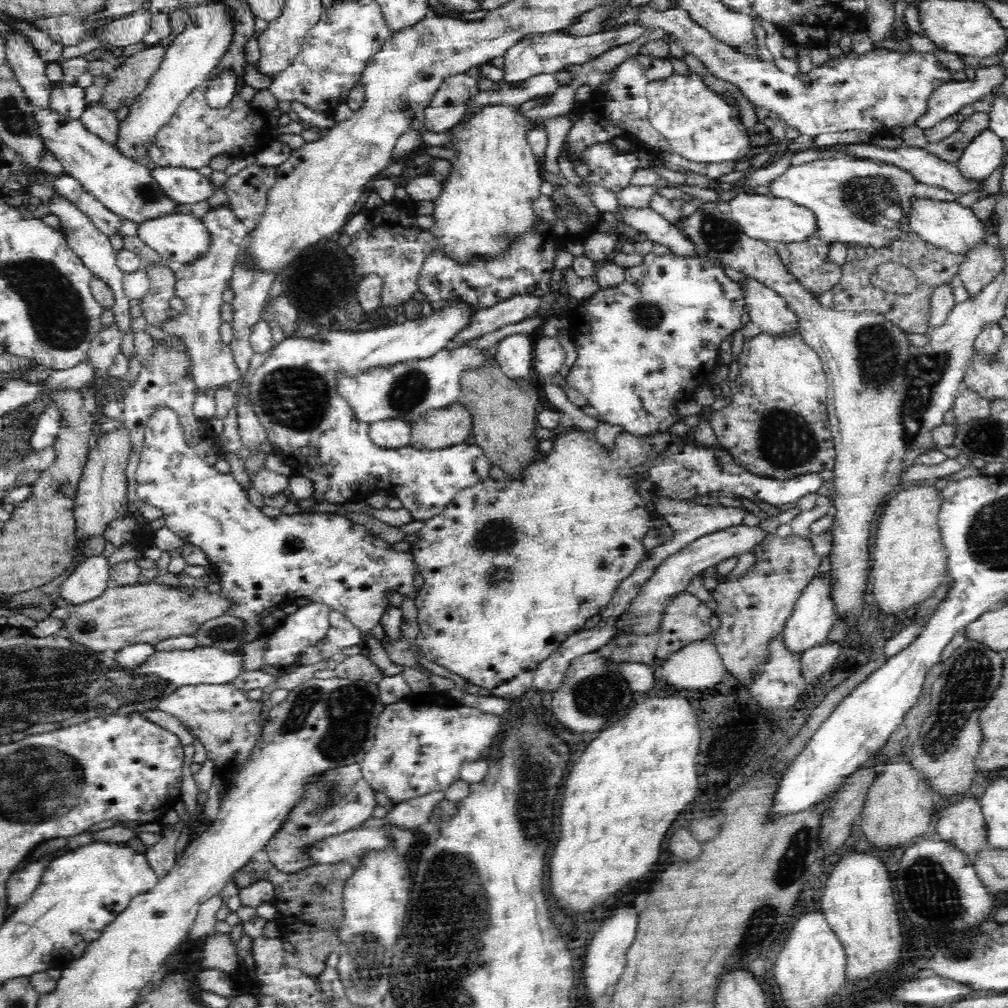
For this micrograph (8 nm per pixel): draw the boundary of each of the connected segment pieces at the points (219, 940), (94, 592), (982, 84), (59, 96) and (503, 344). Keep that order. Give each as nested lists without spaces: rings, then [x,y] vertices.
[[[215,931],[208,934],[201,947],[201,955],[201,966],[205,969],[218,969],[231,974],[240,970],[240,957],[229,934]]]
[[[99,553],[90,556],[62,582],[56,595],[78,606],[102,594],[109,586],[109,560]]]
[[[1000,64],[988,67],[979,66],[973,80],[944,82],[929,96],[925,115],[917,118],[918,128],[926,130],[952,113],[958,112],[965,104],[988,97],[989,92],[998,86],[1005,77],[1006,68]]]
[[[64,81],[54,83],[50,90],[50,108],[61,114],[62,117],[81,120],[83,112],[89,107],[84,97],[84,88],[76,85],[69,84]]]
[[[524,333],[510,334],[498,342],[495,360],[508,378],[530,379],[534,360],[533,342]]]

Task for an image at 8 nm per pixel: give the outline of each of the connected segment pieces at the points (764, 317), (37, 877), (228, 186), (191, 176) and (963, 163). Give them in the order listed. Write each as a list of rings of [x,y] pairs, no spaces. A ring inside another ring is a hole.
[[[747,278],[746,282],[740,283],[740,289],[742,289],[742,294],[744,295],[746,310],[750,315],[751,323],[758,325],[761,332],[764,334],[786,335],[797,330],[797,315],[790,310],[784,298],[775,290],[768,288],[765,284],[753,278]]]
[[[54,852],[40,858],[40,860],[28,862],[28,864],[20,870],[12,873],[7,880],[7,906],[17,908],[23,902],[30,898],[31,894],[38,888],[40,880],[42,880],[42,872],[46,870],[46,866],[58,855]]]
[[[258,163],[250,164],[228,178],[222,188],[238,221],[249,225],[257,223],[265,212],[267,195],[276,178],[277,168],[259,166]]]
[[[157,167],[151,174],[166,197],[178,205],[196,205],[208,201],[217,189],[211,178],[202,176],[198,170]]]
[[[988,126],[982,128],[955,162],[960,175],[968,181],[985,181],[1001,165],[1005,152],[1002,141]]]

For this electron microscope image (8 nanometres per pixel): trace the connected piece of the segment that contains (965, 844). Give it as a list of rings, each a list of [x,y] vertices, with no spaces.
[[[959,795],[946,810],[936,826],[936,834],[972,859],[979,851],[989,847],[987,828],[981,805],[974,798]]]

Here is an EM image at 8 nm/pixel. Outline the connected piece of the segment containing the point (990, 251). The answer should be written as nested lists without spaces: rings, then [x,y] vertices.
[[[984,242],[964,256],[958,275],[968,291],[969,298],[974,298],[984,286],[994,280],[1004,266],[1005,254],[1006,249]]]

